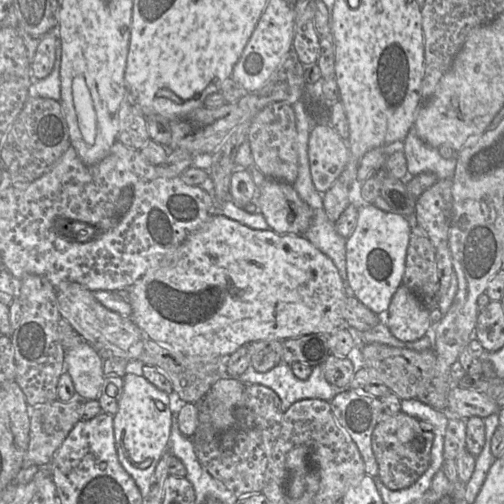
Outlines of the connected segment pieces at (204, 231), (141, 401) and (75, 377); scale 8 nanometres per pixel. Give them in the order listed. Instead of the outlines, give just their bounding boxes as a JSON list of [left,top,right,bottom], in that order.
[[124,213,347,356],[113,375,172,500],[65,341,105,400]]

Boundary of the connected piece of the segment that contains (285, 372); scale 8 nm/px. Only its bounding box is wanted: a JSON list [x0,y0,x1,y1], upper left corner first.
[225,363,350,412]

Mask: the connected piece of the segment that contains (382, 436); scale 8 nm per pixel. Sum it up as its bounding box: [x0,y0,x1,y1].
[372,411,434,490]

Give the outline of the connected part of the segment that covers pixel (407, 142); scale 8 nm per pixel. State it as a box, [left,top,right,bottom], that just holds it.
[403,127,457,180]

